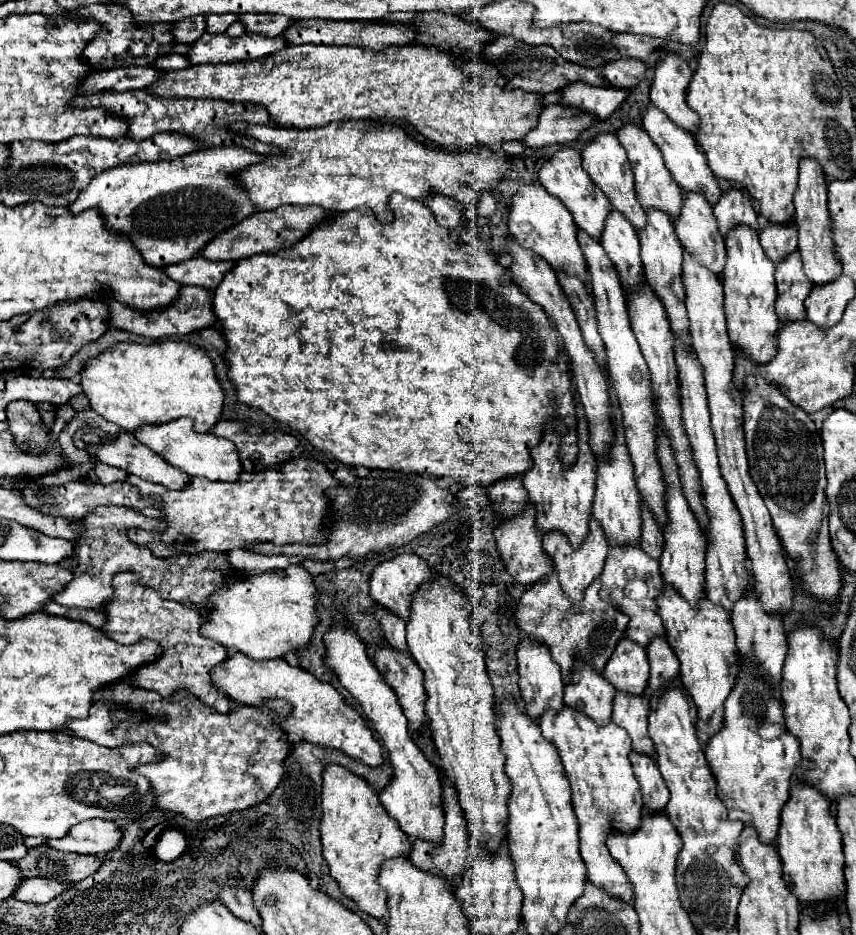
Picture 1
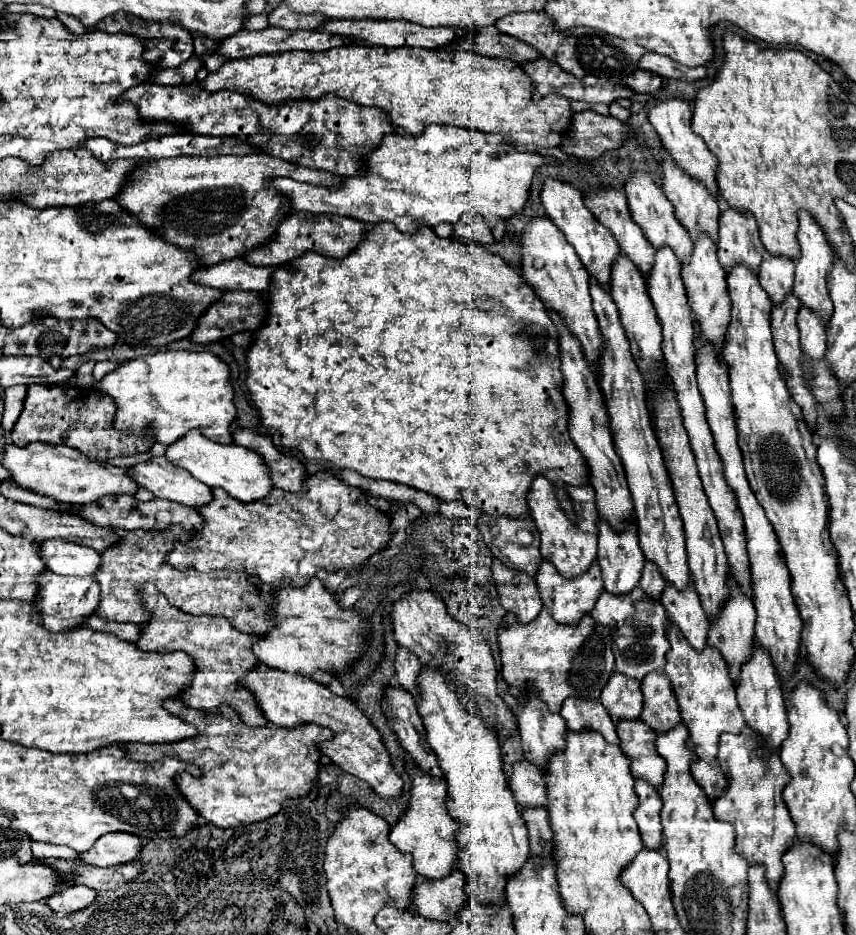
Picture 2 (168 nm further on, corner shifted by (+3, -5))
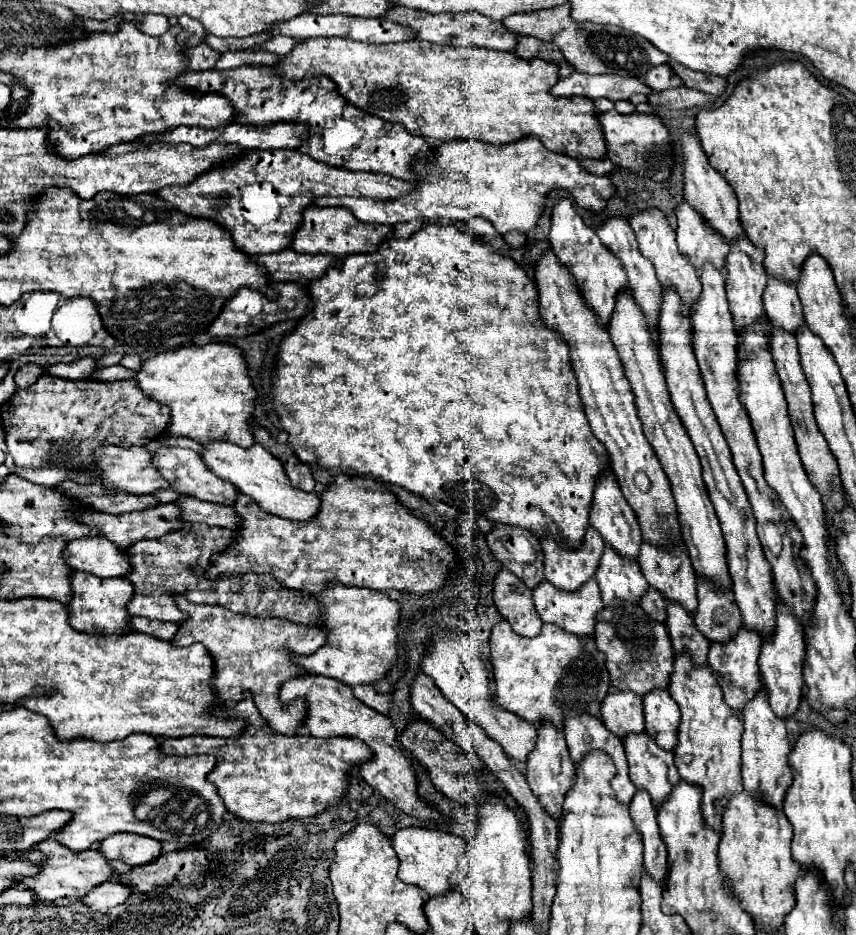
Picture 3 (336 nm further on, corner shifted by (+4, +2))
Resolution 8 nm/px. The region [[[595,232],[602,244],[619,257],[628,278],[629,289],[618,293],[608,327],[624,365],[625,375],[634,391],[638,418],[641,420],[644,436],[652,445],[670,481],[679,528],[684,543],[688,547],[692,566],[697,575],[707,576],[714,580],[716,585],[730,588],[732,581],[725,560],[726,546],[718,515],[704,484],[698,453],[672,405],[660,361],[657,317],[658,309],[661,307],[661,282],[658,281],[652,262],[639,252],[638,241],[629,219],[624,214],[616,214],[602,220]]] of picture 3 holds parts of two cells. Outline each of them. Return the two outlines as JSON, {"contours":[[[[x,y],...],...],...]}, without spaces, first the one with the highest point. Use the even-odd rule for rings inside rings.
{"contours":[[[[616,214],[602,220],[600,226],[595,230],[596,234],[600,237],[602,244],[609,248],[609,251],[615,253],[619,257],[621,266],[626,272],[629,290],[631,290],[634,300],[641,307],[642,312],[646,315],[648,325],[653,330],[653,340],[658,342],[657,337],[657,317],[658,309],[661,307],[661,282],[658,281],[656,270],[652,262],[639,252],[640,247],[634,231],[630,226],[629,219],[624,214]]],[[[625,289],[618,293],[608,327],[624,365],[625,375],[634,391],[638,418],[641,420],[644,436],[652,445],[670,481],[679,528],[684,543],[688,547],[688,555],[695,573],[714,580],[716,585],[730,588],[732,581],[725,560],[726,546],[718,515],[716,515],[704,484],[702,465],[672,405],[660,361],[658,342],[653,340],[653,330],[648,325],[648,320],[641,307],[634,300],[631,290]]]]}

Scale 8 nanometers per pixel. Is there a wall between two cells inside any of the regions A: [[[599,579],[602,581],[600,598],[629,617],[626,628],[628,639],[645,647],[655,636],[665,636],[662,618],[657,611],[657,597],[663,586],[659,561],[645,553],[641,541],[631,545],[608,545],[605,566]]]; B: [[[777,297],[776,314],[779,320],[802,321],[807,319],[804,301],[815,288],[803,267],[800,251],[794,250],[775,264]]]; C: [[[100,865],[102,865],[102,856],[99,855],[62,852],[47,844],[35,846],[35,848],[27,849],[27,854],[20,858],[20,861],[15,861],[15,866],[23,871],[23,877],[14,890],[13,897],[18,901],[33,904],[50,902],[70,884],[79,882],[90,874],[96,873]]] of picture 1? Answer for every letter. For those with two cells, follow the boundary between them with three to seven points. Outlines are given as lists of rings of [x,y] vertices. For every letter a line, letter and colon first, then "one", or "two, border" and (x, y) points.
A: one
B: one
C: two, border (23, 877), (51, 878), (69, 884)

